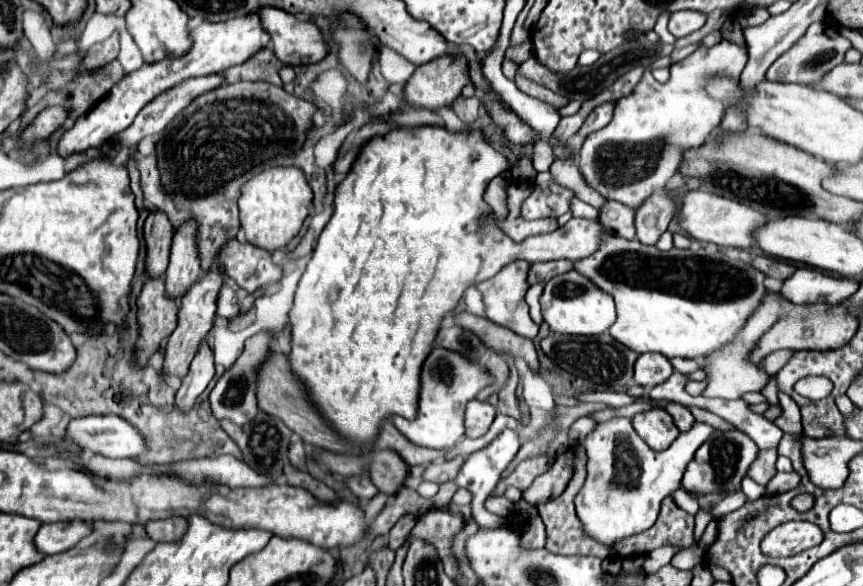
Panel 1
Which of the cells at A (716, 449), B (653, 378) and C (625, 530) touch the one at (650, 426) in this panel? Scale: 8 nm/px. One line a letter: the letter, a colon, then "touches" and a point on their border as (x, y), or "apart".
A: apart
B: apart
C: touches (645, 441)

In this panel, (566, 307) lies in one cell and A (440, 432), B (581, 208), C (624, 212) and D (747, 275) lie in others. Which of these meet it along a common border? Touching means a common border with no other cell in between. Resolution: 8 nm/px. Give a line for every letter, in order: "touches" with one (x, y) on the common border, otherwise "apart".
A: apart
B: apart
C: apart
D: touches (602, 291)

